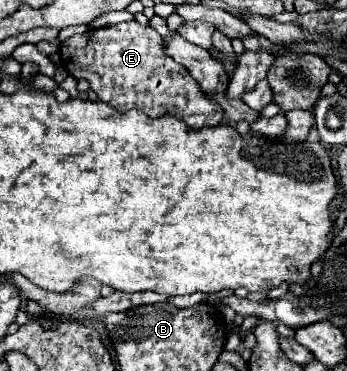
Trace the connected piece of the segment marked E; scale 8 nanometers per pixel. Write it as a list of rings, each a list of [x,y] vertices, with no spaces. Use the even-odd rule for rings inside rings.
[[[137,21],[101,27],[89,33],[89,37],[87,33],[75,35],[63,41],[59,53],[63,67],[75,79],[87,79],[97,97],[119,113],[137,107],[149,117],[173,115],[193,129],[223,123],[221,107],[203,95],[185,67],[163,53],[163,43],[155,29],[143,27]]]

